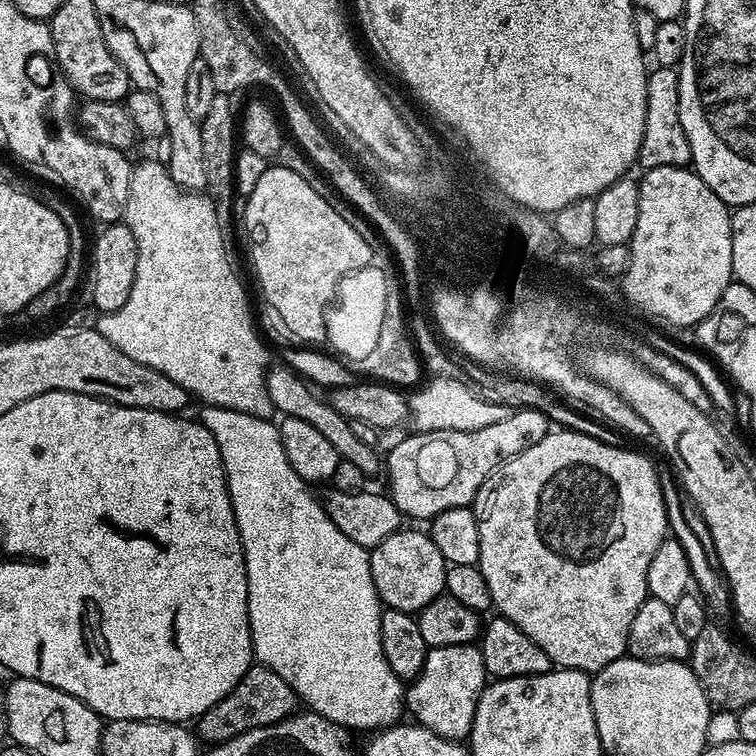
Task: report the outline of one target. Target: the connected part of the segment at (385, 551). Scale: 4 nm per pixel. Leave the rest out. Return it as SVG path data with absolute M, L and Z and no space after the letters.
M408 526L390 534L386 542L370 552L370 574L381 605L411 614L419 614L430 602L445 595L448 570L449 565L445 564L438 546L434 546L431 535L427 531L415 532Z

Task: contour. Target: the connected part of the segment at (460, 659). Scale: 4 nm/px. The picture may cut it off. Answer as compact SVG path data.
M476 644L428 648L421 672L406 688L406 708L411 719L447 740L467 741L474 726L478 698L490 677Z

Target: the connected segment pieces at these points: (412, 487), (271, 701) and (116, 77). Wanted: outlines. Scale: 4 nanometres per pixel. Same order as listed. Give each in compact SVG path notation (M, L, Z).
M518 408L509 411L502 422L478 430L413 431L413 436L398 441L388 456L386 452L387 495L405 517L413 516L424 522L430 522L442 510L469 507L491 472L511 456L534 446L534 442L542 442L549 430L546 414L533 408Z
M256 662L246 670L246 674L242 674L238 686L234 686L234 690L230 690L230 694L226 694L222 702L216 702L203 715L197 717L194 730L203 743L212 746L225 744L238 734L246 734L262 726L274 726L287 716L293 715L297 708L298 697L290 682L274 674L274 670L270 670L265 664Z
M56 11L48 25L55 42L56 63L81 97L100 102L120 102L126 98L132 89L131 80L106 46L98 16L60 16Z

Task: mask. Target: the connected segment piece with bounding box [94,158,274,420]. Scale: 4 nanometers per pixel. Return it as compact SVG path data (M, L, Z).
M147 158L146 161L133 167L130 182L130 202L126 202L122 206L123 223L134 234L134 242L138 242L138 270L134 274L134 286L130 290L130 298L126 298L125 304L114 310L113 312L103 313L99 317L100 321L94 324L97 332L102 334L102 338L106 338L106 342L110 342L110 346L118 346L118 350L122 350L122 354L126 354L129 358L134 358L134 362L142 362L142 366L150 366L154 370L158 370L162 374L166 374L166 378L174 378L174 382L178 382L178 386L182 386L188 392L189 397L196 396L201 401L201 405L222 406L226 410L242 410L242 414L254 414L254 418L269 419L273 415L274 409L270 402L270 390L266 386L266 378L270 367L270 359L268 360L268 352L264 349L264 344L260 341L260 336L256 333L256 324L252 321L252 308L248 305L248 292L244 289L242 281L236 277L236 272L232 269L232 264L228 261L228 248L224 245L225 225L218 222L218 214L216 213L216 201L211 195L201 194L199 191L183 191L179 185L173 182L167 167L153 158Z

